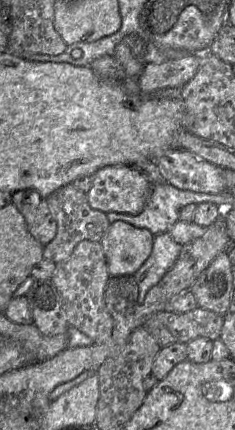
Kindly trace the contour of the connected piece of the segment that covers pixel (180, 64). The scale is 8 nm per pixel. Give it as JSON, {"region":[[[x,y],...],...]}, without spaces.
{"region":[[[190,54],[186,57],[148,63],[138,78],[144,95],[151,95],[165,88],[182,87],[198,72],[203,55]]]}

